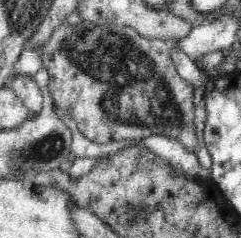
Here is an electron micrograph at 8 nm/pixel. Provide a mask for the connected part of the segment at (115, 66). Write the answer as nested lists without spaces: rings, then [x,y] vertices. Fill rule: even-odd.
[[[84,21],[77,25],[63,22],[52,31],[49,38],[38,43],[34,48],[41,55],[42,67],[45,67],[50,75],[48,89],[54,103],[71,115],[77,129],[89,141],[95,141],[97,144],[106,143],[107,139],[113,139],[113,133],[119,133],[119,131],[115,131],[117,127],[129,129],[129,117],[125,117],[125,115],[129,115],[129,105],[131,105],[135,111],[131,125],[135,125],[139,129],[141,138],[143,135],[145,137],[147,135],[166,135],[179,139],[179,143],[187,147],[189,151],[195,151],[199,147],[199,137],[195,135],[195,131],[191,131],[195,89],[191,89],[187,83],[183,83],[181,77],[177,75],[178,69],[173,64],[172,54],[169,52],[170,46],[171,43],[168,40],[146,38],[132,26],[111,23],[105,25],[104,23]],[[117,91],[125,91],[131,97],[131,103],[127,97],[127,113],[121,113],[123,103],[119,103],[119,107],[115,107]]]

